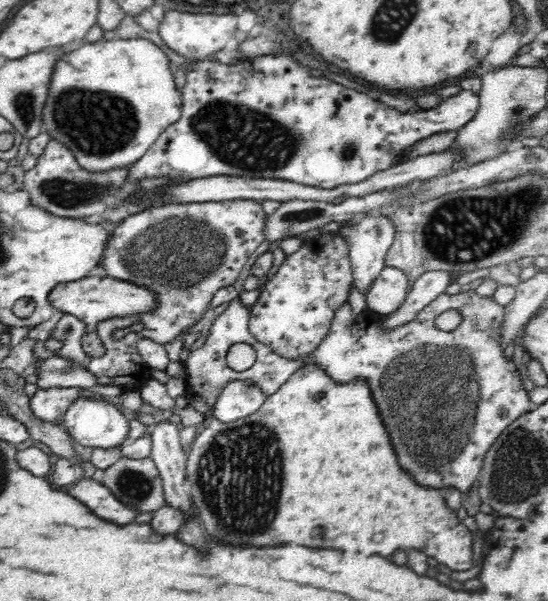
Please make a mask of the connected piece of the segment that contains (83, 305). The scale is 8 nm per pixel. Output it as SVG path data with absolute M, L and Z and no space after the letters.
M108 276L103 277L82 277L76 281L60 283L54 286L48 293L48 302L63 313L70 313L81 319L86 324L86 335L80 339L82 350L92 356L101 357L106 353L106 347L96 333L96 323L106 317L120 317L130 313L146 313L156 305L156 296L140 286L134 286L126 281L114 280Z

